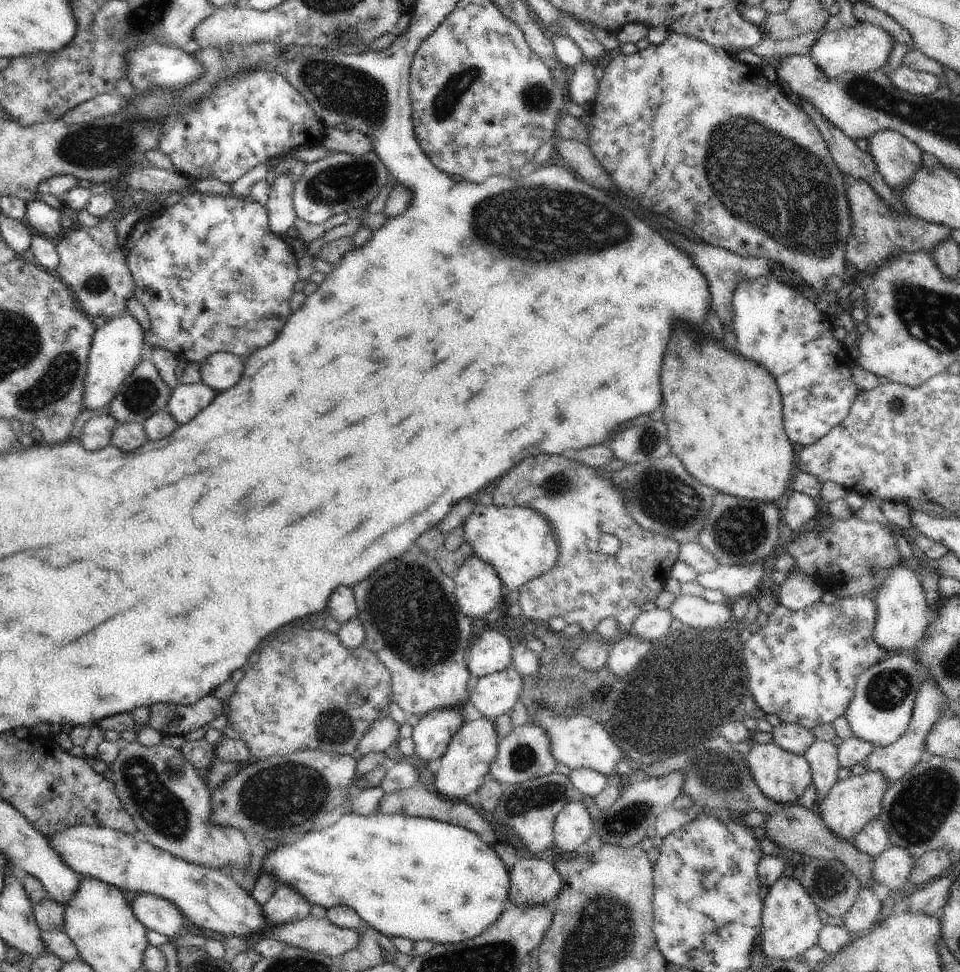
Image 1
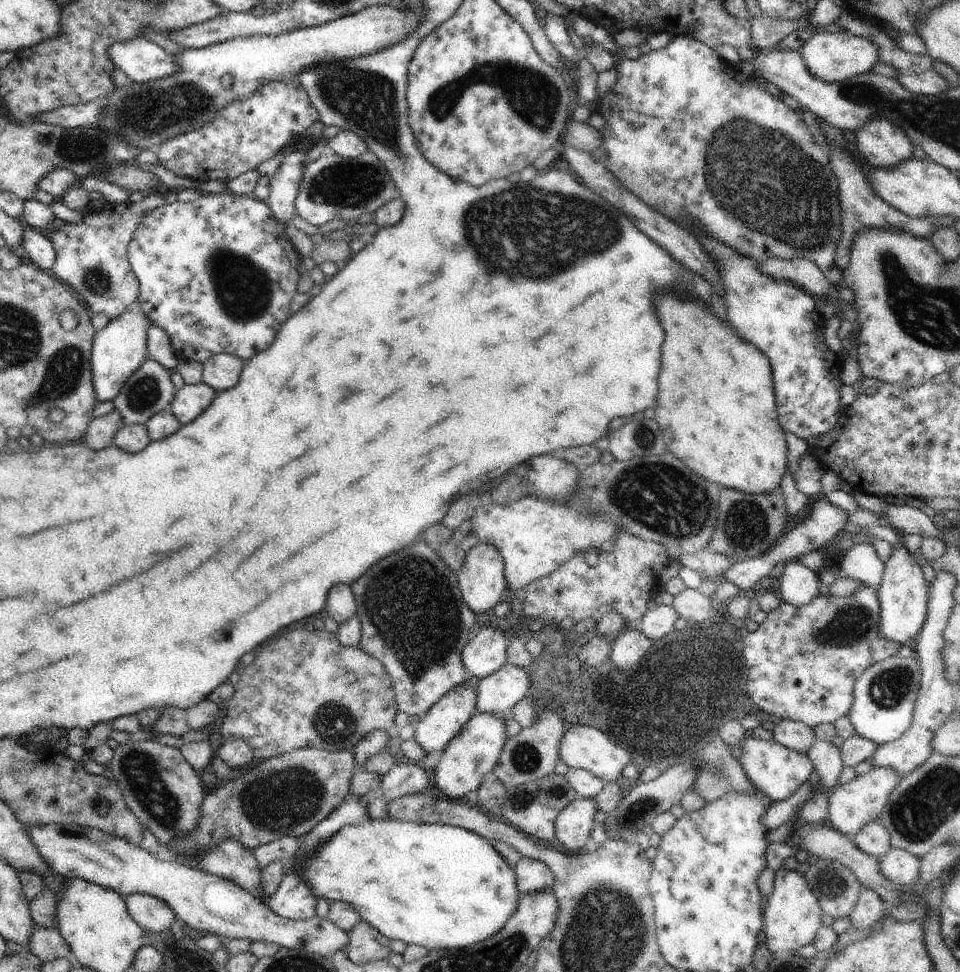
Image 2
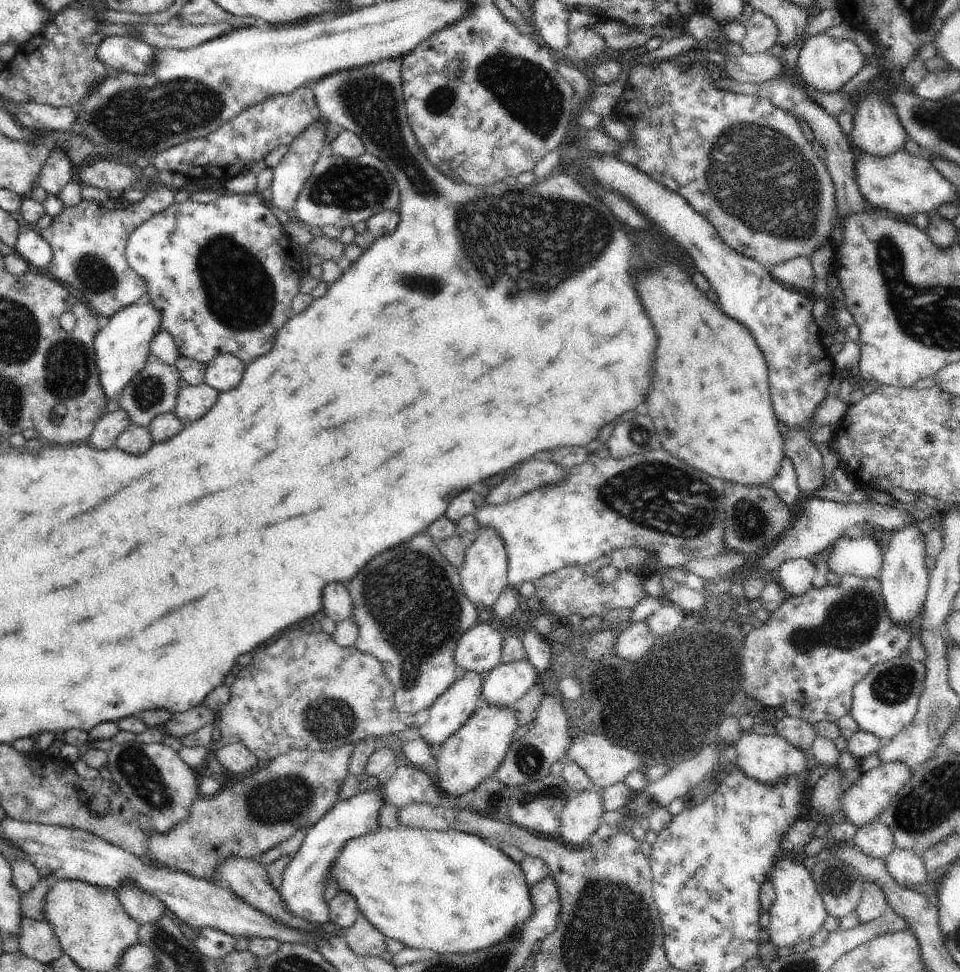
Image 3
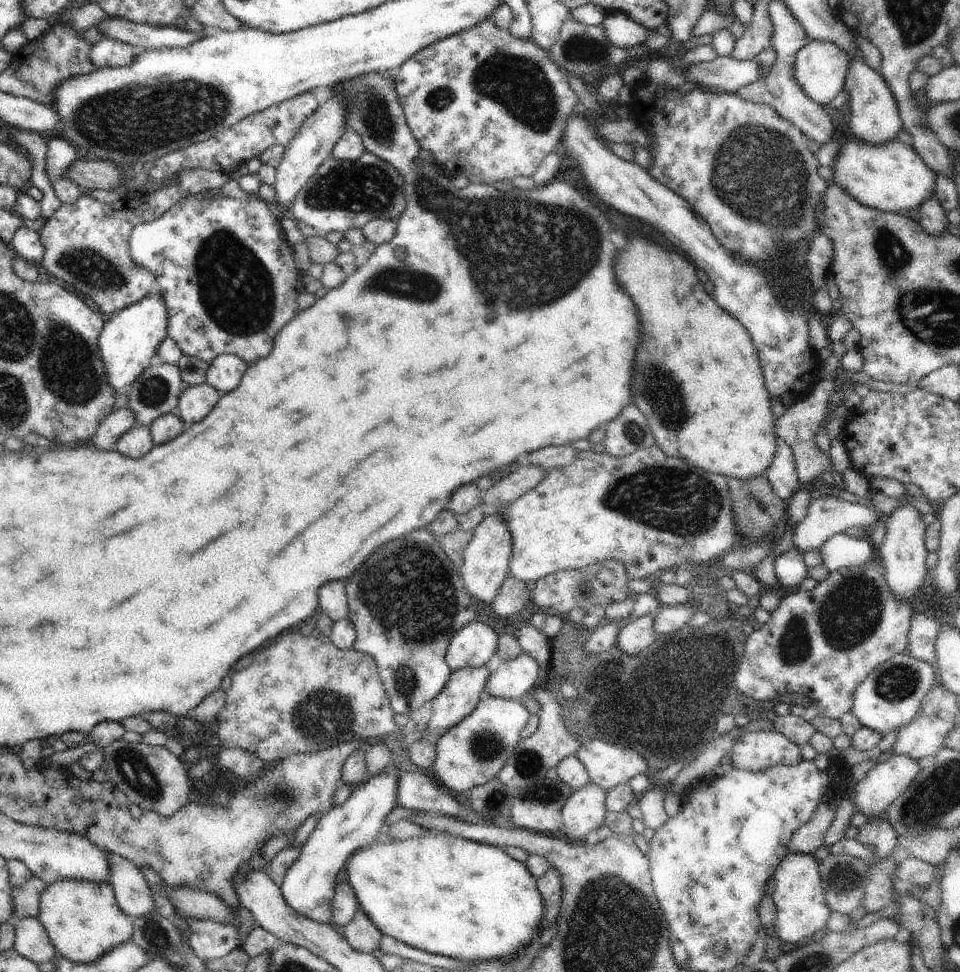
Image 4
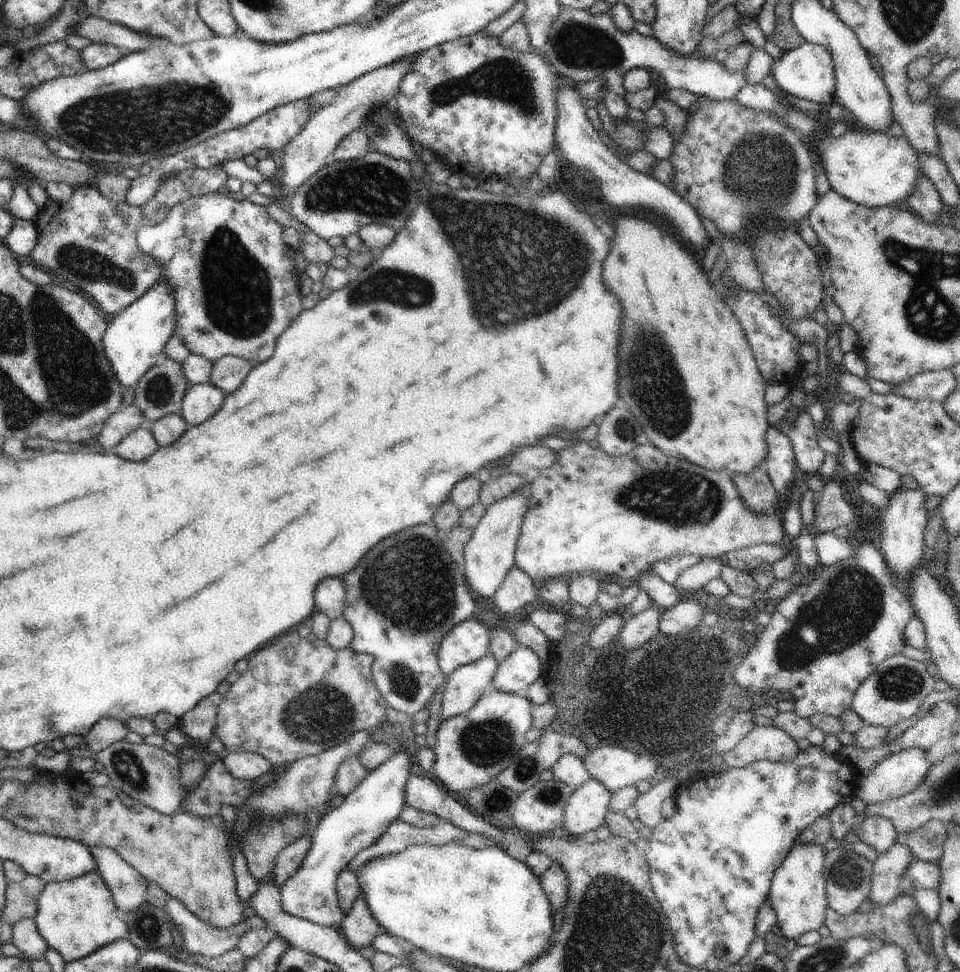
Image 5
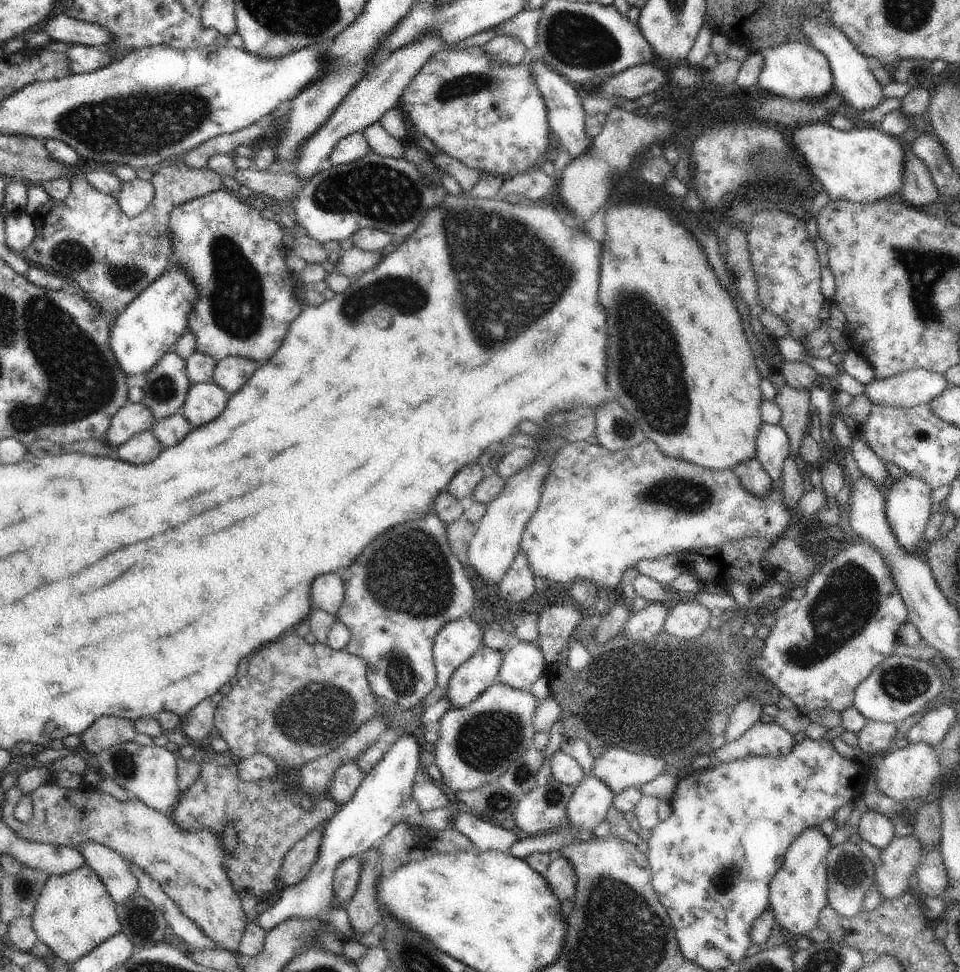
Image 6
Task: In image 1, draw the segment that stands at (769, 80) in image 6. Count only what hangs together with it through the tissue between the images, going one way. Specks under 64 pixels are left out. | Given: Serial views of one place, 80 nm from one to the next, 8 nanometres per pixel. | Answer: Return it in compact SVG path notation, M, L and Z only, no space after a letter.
M858 22L857 26L825 32L820 35L810 48L808 54L812 63L830 78L842 76L844 73L869 73L877 71L888 62L892 48L895 46L894 38L890 33L868 22Z

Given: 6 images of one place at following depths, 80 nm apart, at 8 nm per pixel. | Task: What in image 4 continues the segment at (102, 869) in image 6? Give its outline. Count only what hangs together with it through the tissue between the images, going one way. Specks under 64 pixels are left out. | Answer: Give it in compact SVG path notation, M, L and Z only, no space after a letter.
M110 852L107 856L111 862L108 881L120 910L133 918L150 914L155 904L144 873L131 860L119 854Z

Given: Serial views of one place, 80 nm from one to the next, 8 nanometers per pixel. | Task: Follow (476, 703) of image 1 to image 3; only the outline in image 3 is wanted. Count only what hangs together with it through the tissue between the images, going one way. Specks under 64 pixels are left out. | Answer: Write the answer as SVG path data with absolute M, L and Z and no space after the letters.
M522 658L520 662L502 663L486 676L482 704L514 706L537 684L538 672Z

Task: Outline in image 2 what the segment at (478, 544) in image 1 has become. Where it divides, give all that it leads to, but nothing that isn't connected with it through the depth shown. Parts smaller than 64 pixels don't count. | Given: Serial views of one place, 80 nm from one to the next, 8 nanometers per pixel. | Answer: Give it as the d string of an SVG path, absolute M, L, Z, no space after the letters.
M667 451L660 456L634 458L624 462L614 461L610 464L596 462L588 468L581 469L580 488L576 492L576 498L570 500L568 504L538 500L536 496L528 496L506 506L495 503L481 505L472 516L471 533L478 540L478 544L492 544L492 548L500 552L501 559L504 560L504 576L508 593L512 594L520 588L525 588L534 580L551 574L560 567L560 564L576 556L576 552L582 550L602 552L600 546L604 542L618 540L616 530L620 526L628 528L628 532L634 536L668 546L670 560L680 563L680 558L684 554L696 554L708 549L708 544L712 540L712 530L716 526L718 498L722 490L720 485L698 476L682 460L678 460Z

